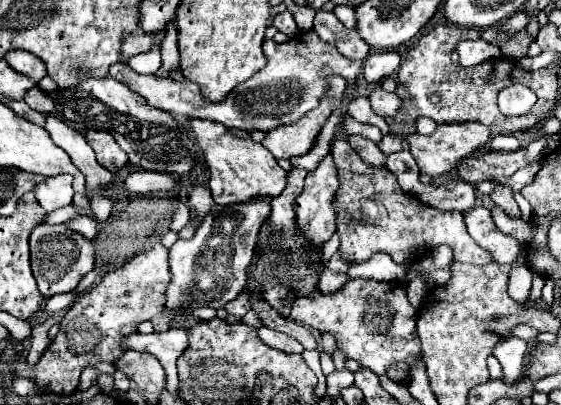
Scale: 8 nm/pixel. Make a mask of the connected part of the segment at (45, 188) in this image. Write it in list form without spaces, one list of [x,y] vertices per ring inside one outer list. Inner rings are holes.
[[[57,175],[49,177],[41,183],[35,185],[35,199],[45,211],[55,211],[59,207],[71,205],[73,199],[73,187],[71,187],[73,177],[69,175]]]

